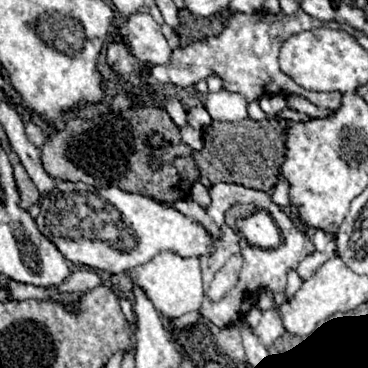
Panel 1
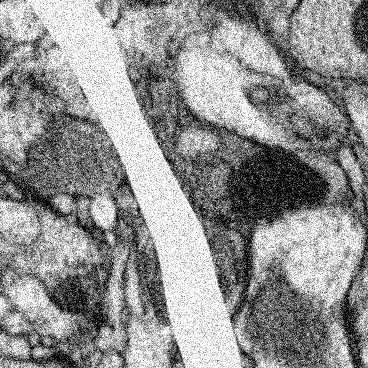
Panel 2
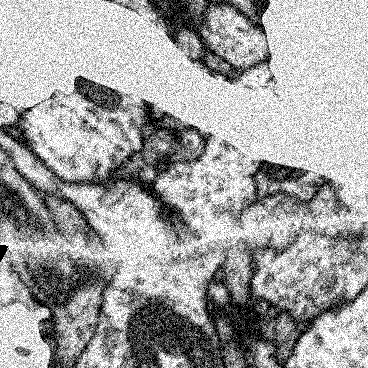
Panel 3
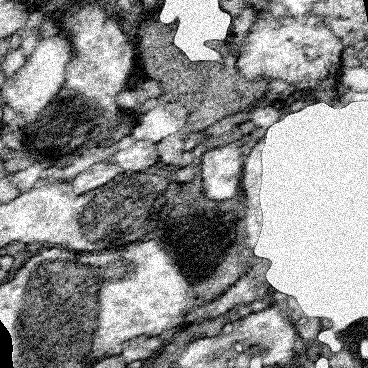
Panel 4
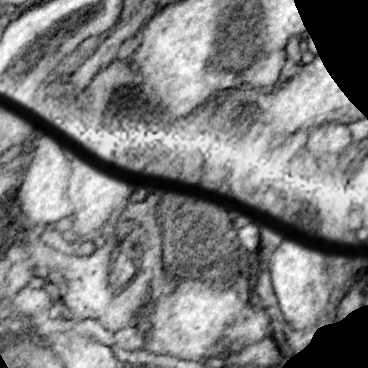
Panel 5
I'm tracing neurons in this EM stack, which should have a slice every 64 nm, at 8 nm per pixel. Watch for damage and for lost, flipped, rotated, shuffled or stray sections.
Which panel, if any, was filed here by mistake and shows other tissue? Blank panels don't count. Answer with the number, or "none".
3

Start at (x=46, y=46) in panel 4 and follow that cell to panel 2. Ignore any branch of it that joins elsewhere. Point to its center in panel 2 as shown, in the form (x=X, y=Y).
(x=30, y=295)

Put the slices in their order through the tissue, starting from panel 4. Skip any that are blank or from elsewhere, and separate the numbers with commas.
4, 2, 5, 1

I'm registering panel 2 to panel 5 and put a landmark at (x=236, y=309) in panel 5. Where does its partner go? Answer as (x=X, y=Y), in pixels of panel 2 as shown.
(x=4, y=157)

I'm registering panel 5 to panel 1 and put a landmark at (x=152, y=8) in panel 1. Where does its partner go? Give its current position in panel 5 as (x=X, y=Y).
(x=282, y=134)

